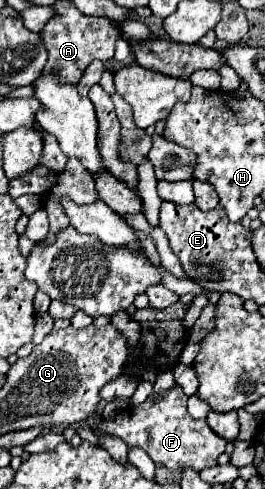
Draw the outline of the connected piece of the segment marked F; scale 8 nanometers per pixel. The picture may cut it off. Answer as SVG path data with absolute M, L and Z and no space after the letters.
M176 384L170 390L162 392L160 396L150 394L146 402L142 402L136 408L126 408L118 412L110 420L102 420L100 426L94 430L98 438L114 436L124 440L130 448L144 450L158 466L164 466L168 470L204 470L208 466L216 466L216 458L224 452L228 440L222 440L222 436L214 434L212 428L206 424L206 420L194 420L186 410L188 396L184 390Z

